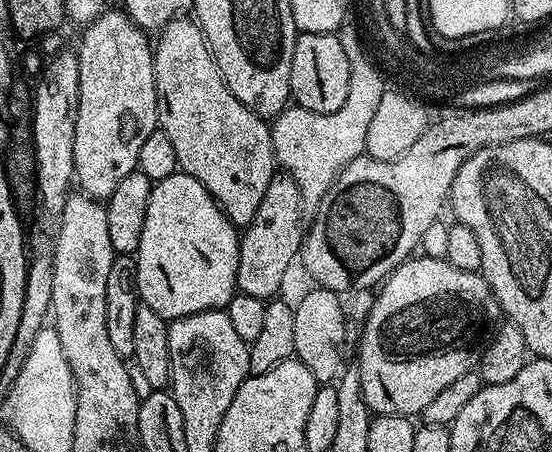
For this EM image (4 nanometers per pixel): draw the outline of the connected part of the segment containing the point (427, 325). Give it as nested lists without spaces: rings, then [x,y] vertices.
[[[421,254],[420,259],[409,257],[404,262],[399,263],[392,270],[392,274],[384,280],[382,286],[375,292],[376,300],[372,303],[372,308],[368,311],[368,316],[364,319],[364,332],[360,335],[360,376],[362,377],[362,397],[366,401],[368,410],[376,415],[407,415],[409,417],[419,416],[446,389],[446,385],[451,385],[453,381],[458,381],[466,373],[477,370],[480,366],[480,357],[488,347],[488,342],[492,340],[493,334],[501,322],[502,312],[490,285],[485,281],[484,276],[479,271],[467,271],[458,269],[450,265],[447,259],[435,259],[429,255]]]

